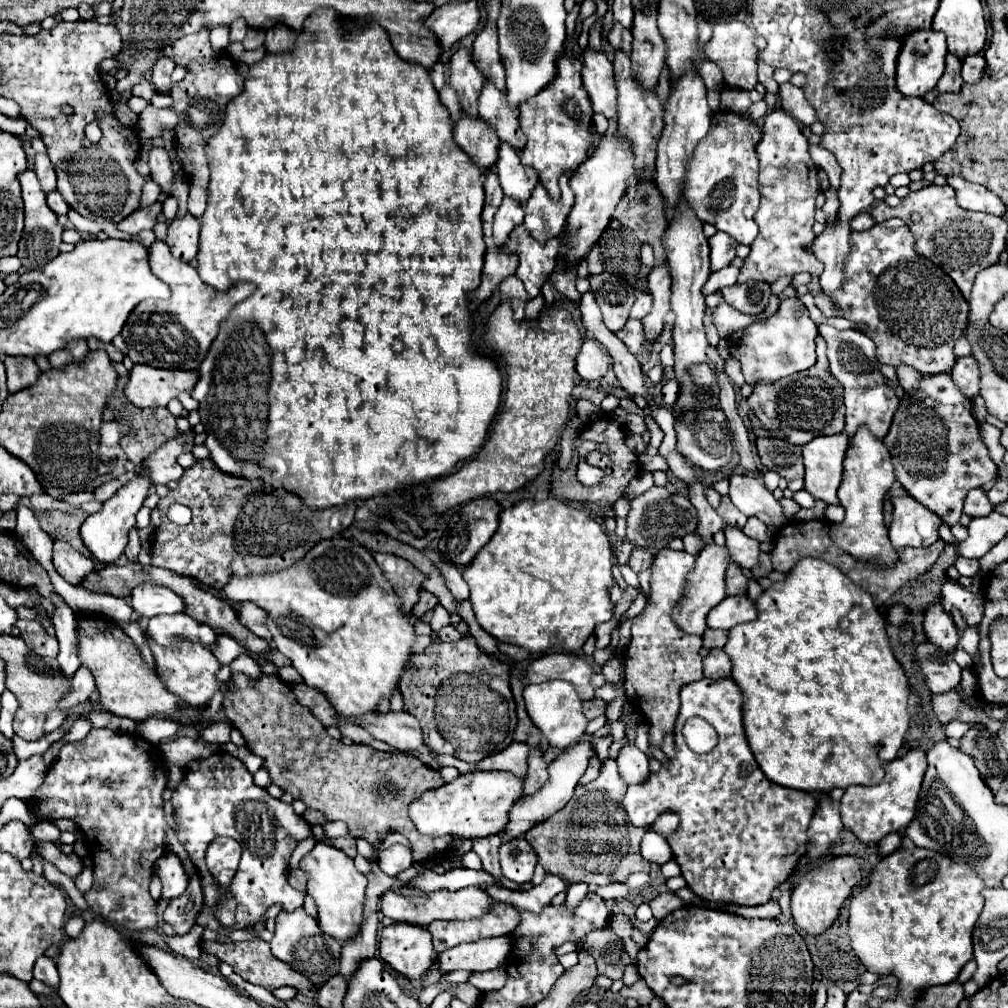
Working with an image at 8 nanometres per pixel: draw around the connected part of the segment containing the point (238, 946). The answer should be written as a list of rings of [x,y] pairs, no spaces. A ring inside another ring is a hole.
[[[199,939],[199,947],[205,951],[205,953],[211,953],[215,957],[219,957],[221,961],[229,963],[233,967],[233,971],[237,975],[241,975],[245,981],[253,983],[253,985],[261,985],[269,991],[277,989],[277,987],[283,987],[283,985],[291,985],[295,987],[299,993],[307,995],[307,997],[315,997],[315,985],[311,981],[307,981],[301,973],[297,973],[295,969],[291,969],[287,963],[275,959],[271,955],[271,949],[269,949],[269,943],[263,941],[263,939],[251,939],[251,941],[237,941],[237,943],[219,943],[219,941],[203,941]]]

